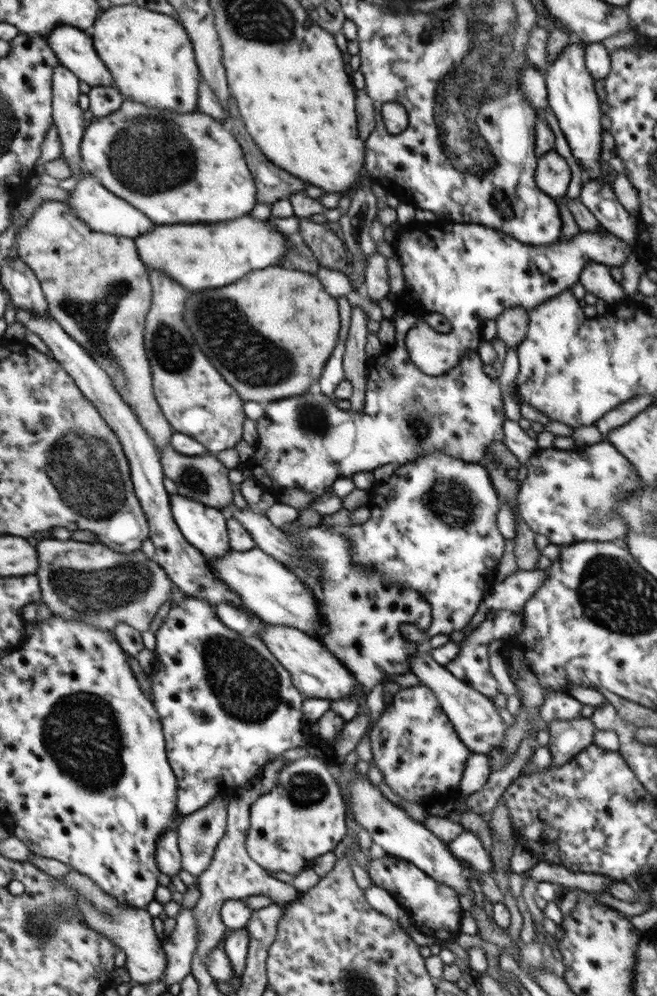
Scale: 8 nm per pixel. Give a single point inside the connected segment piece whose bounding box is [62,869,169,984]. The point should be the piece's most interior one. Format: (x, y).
(131, 930)

